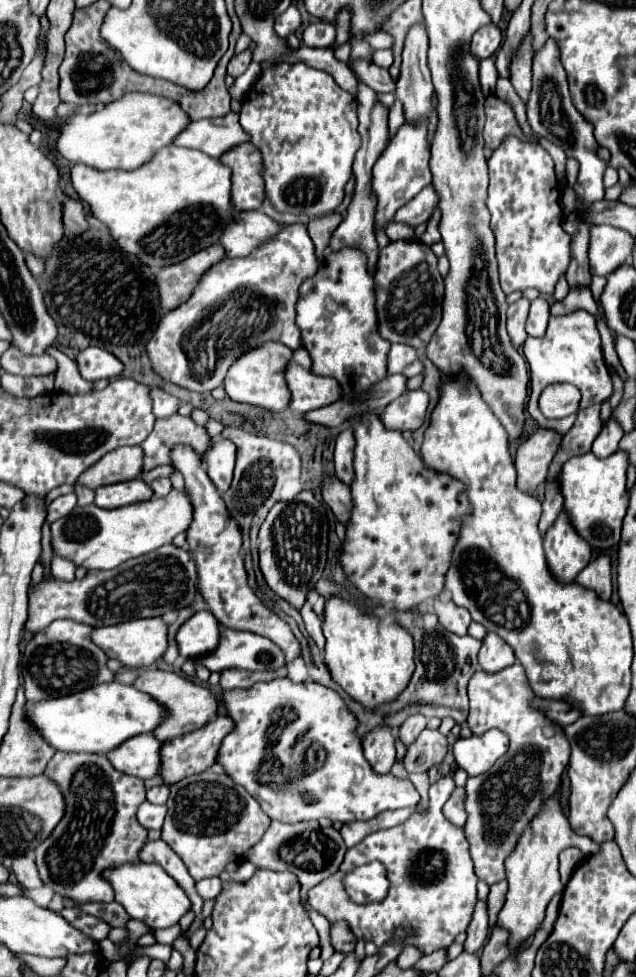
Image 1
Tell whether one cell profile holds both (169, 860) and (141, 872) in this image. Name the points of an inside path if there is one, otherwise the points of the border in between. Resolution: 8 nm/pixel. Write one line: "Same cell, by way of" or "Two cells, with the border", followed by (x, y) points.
Two cells, with the border (139, 861), (147, 863), (157, 862), (160, 864), (178, 882), (182, 890), (186, 892), (191, 900), (191, 909)

